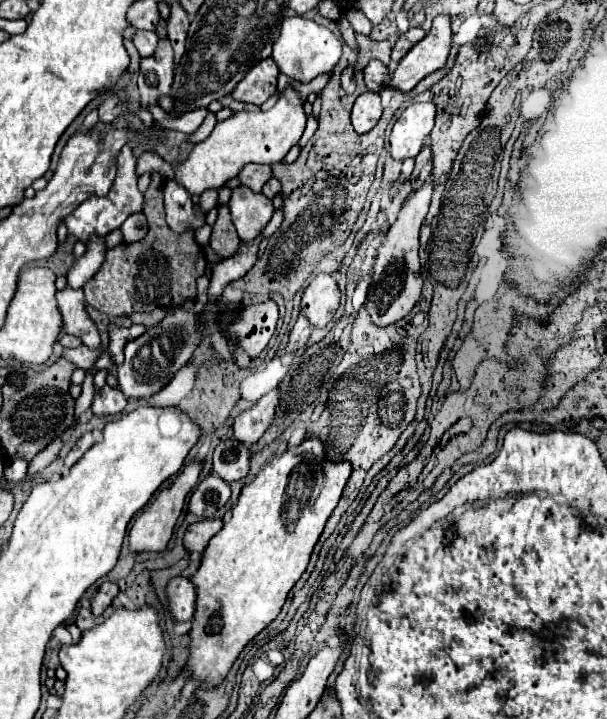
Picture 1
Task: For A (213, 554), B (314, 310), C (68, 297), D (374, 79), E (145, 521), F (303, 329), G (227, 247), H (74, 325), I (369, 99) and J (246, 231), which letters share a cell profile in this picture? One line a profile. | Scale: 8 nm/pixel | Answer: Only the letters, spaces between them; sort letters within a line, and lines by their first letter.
A
B
C H
D
E
F
G
I
J

